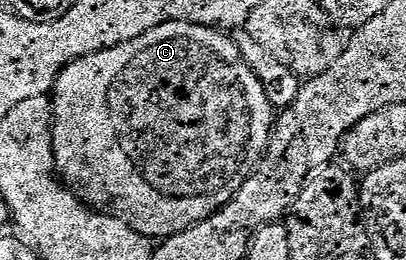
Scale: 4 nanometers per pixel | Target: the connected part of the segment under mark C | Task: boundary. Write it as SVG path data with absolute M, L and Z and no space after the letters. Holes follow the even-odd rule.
M168 21L159 27L151 27L151 31L127 43L119 43L110 49L71 62L57 76L57 84L51 94L51 100L54 159L60 180L85 206L101 214L118 217L123 223L129 224L135 232L152 239L173 237L176 233L187 231L193 225L198 225L200 221L207 220L212 213L217 213L228 201L232 201L239 187L247 183L247 179L257 168L257 162L265 156L265 149L269 145L269 134L273 132L275 124L275 108L264 94L263 84L253 74L252 67L241 58L239 47L235 47L232 36L226 35L216 27L196 25L186 21ZM147 77L211 77L211 95L207 97L205 105L187 105L187 101L179 101L179 97L167 97L169 91L163 91L163 87L161 89L153 87L153 83Z

